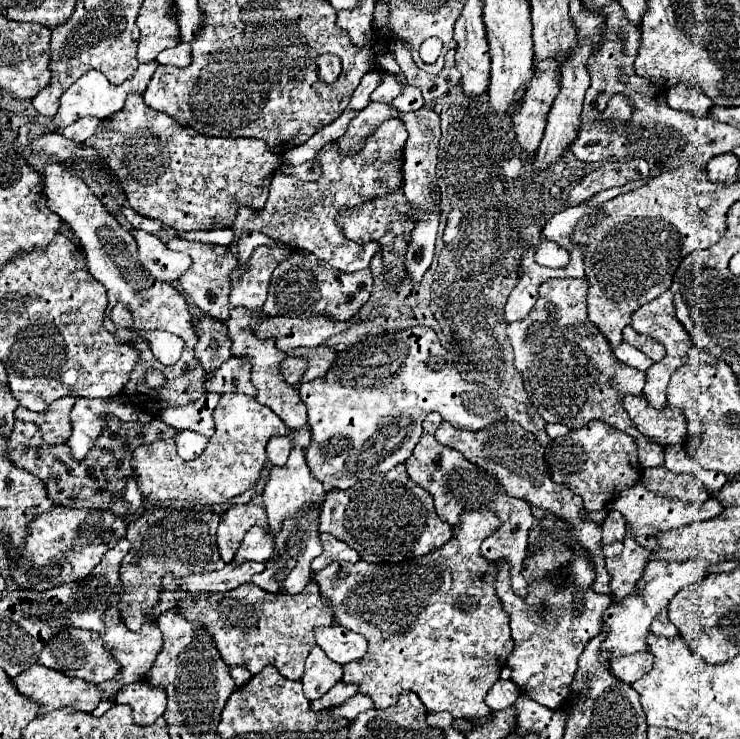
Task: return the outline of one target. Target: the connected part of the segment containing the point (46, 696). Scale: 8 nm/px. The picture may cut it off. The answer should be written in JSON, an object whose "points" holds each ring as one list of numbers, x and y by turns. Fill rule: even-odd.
{"points":[[41,664,29,666,27,670,24,670,13,679,13,683,21,694,29,696,39,706,43,706,45,714,49,714,49,712,53,712,57,708,63,708,63,706,91,714,97,708,97,704,101,702,101,690,95,684,91,684,87,680,81,680,81,678,65,676,65,674,57,672,57,670,51,670,51,668,41,666]]}

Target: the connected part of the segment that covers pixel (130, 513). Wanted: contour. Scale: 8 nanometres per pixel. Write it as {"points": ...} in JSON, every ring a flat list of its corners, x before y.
{"points":[[131,478,131,480,127,480,127,492,125,492,125,496,123,496,123,500,127,502,127,512,121,516,125,522,129,522,135,514,137,514,137,510,141,508,141,492,139,492,139,488,137,488,137,482,135,482,135,478]]}

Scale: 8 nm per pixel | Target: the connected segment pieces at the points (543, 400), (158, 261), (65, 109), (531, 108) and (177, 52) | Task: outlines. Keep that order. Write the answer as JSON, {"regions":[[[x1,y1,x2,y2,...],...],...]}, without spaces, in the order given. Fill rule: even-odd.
{"regions":[[[547,280,539,288,537,304,531,308,531,312,519,320,511,322,507,326,507,336,511,340,513,352,515,352,515,368,523,374,525,390,529,394,529,400,539,412,539,416,545,422,565,424,567,428,581,428,589,420,601,420,625,434,629,434,639,450,639,462,643,468,661,466,663,464,663,448,659,444,651,444,649,440,643,440,639,432,635,432,635,426,631,420,627,420,627,412,623,412,621,398,625,394,641,394,645,386,645,372,637,368,627,368,625,364,619,364,615,356,611,354,611,348,603,334,591,324,587,318,587,282,581,280]],[[133,232,137,246,139,246,139,256,141,264,145,270,149,270,157,280,171,284,179,288,179,278,185,270,191,268,191,256,185,252,173,252,169,250,159,238,147,232]],[[157,62,139,64,139,68,135,70,135,74,133,74,129,80,125,80,123,84,119,84,119,86,113,86,101,72,95,72,95,70,87,72,83,78,79,78,79,80,63,94,63,98,61,98,61,108,59,108,57,116,53,118,55,128,63,130,63,128,67,128,69,124,73,124,75,120,83,118,83,116,107,118,107,116,119,112,119,110,123,108,125,98,127,98,129,92,139,92,139,94,145,92,145,88,147,88,147,84,149,84,149,80,151,80,151,76,153,76,153,72,155,72,157,66,159,66]],[[555,60,539,62,519,108,513,112,515,142,521,152,535,154,547,124,547,112,559,94,559,64]],[[179,44,173,50,163,50,157,56,159,64,165,66,177,66,177,68,187,68,191,64,191,44]]]}

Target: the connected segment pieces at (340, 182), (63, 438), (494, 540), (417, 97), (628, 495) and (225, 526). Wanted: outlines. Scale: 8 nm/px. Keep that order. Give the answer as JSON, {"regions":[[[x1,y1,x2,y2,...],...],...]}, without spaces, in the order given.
{"regions":[[[385,120,375,134,367,140,365,148,355,156,339,154,337,142,327,144,319,150,317,158,323,168,323,176,317,182,301,182,295,176,275,174,267,198,267,206,263,212,251,212,249,208,241,208,239,216,233,224,235,234,243,232,263,232,275,240,285,244,315,252,317,258,325,260,337,270,357,272,367,268,371,258,379,252,379,244,355,244,339,232,335,224,335,216,343,212,345,206,357,206,365,200,383,196,387,190,395,190,401,184,401,162,403,162,403,146,407,142,407,130,401,120]],[[73,396,55,400,43,413,31,412,31,410,19,406,15,410,15,418,25,420,25,422,35,422,41,429,45,444,65,444,71,434,69,412,71,412,75,400,77,398,73,398]],[[431,412,425,420,423,420,423,434,421,440,417,442,411,458,405,462,407,466,407,474,421,486,427,488,427,492,431,492,433,500,435,500,435,512,437,516,447,522,451,528,455,524,459,524,459,516,463,510,479,510,479,508,491,508,503,522,503,526,499,528,499,532,495,532,495,536,489,536,483,544,481,544,481,554,491,560,491,562,499,562,499,560,507,560,511,564,509,572,511,572,511,590,515,592,515,596,525,598,527,596,527,582,521,576,521,568,523,568,523,560,527,554,527,534,533,528,535,518,531,516,531,506,525,500,507,496,507,492,503,492,503,486,493,478,487,476,487,472,483,472,483,468,471,464,469,460,465,460,457,450,451,450,443,444,439,444,435,440,435,430,441,424,441,416,437,412]],[[403,84,403,90,401,94,391,102,391,108,395,108,397,112,413,112,413,110,419,110,423,108,423,96,419,92,419,88,415,86,409,86,409,84]],[[641,478,635,486,625,488,619,494,619,498,615,500,613,508,619,510,627,518,627,526,631,528,631,534,637,540,639,546,643,546,647,550,649,548,657,550,659,548,657,532,667,532,671,528,681,528,681,526,689,526,689,524,699,520,711,519,713,516,717,516,717,512,721,510,721,504,715,498,709,498,703,504,691,504,691,502,683,502,679,498,667,498,667,496,661,496,661,494,655,494,655,492,647,490,645,482]],[[245,504,245,506,231,506,223,516,221,516,221,524,217,528,217,548,221,552,221,558,225,562,231,562,237,548,241,546,245,534,249,532,249,528,257,524,263,530,269,528,267,526,267,516,265,510,253,504]]]}

